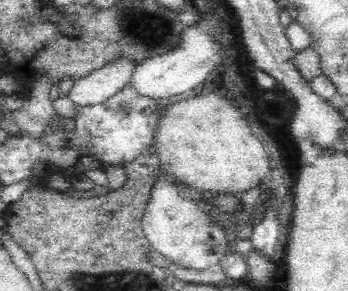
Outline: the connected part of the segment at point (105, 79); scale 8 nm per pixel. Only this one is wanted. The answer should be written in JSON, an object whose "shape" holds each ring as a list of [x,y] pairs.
{"shape":[[[127,58],[111,62],[77,81],[66,94],[77,108],[101,105],[129,83],[135,64]]]}

